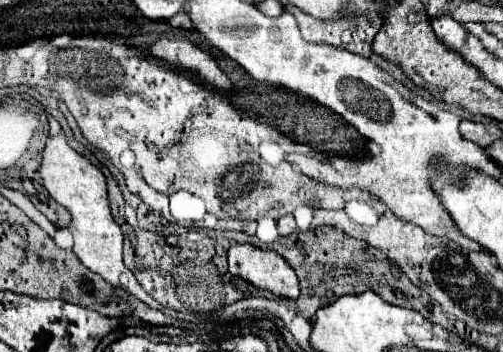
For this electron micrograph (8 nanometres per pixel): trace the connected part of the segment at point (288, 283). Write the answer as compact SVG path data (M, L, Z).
M232 245L228 249L228 271L274 297L294 301L300 293L294 269L274 251L262 251L252 245Z

